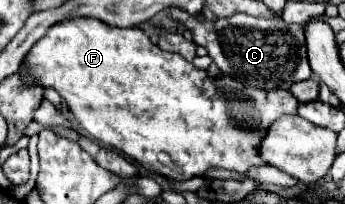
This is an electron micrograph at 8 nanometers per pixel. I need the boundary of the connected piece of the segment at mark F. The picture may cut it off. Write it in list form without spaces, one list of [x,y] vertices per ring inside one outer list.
[[[72,18],[50,26],[46,38],[24,58],[22,70],[40,86],[54,88],[68,104],[82,128],[104,146],[122,150],[148,172],[162,178],[184,182],[204,176],[210,168],[234,170],[246,174],[254,166],[264,166],[260,142],[272,122],[284,114],[296,114],[298,100],[288,90],[260,90],[244,86],[240,80],[220,74],[210,78],[206,70],[196,68],[180,54],[162,52],[140,28],[112,28],[96,18]]]

